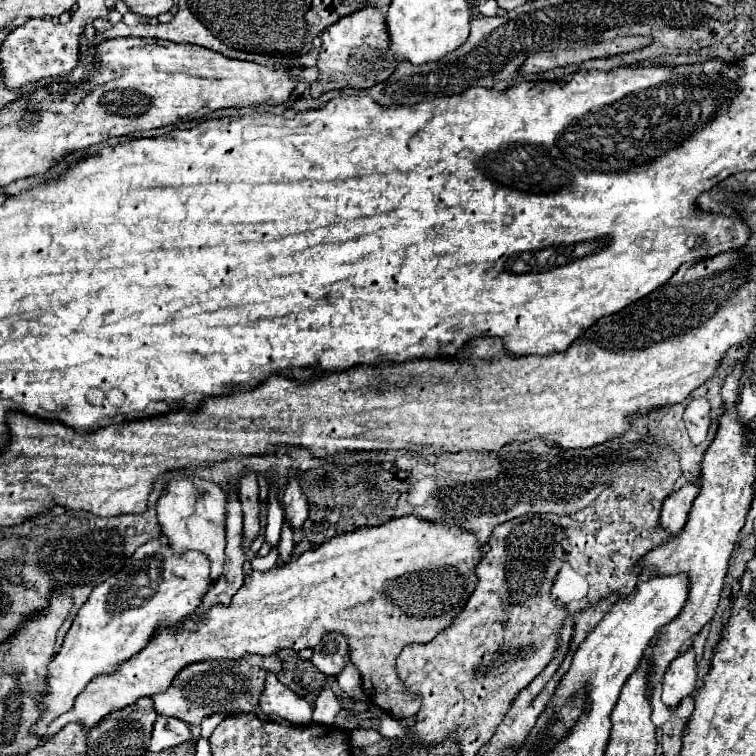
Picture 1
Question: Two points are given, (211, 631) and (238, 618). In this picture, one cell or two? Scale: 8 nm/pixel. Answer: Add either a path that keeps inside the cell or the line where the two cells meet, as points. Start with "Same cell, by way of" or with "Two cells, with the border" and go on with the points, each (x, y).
Same cell, by way of (229, 632)

